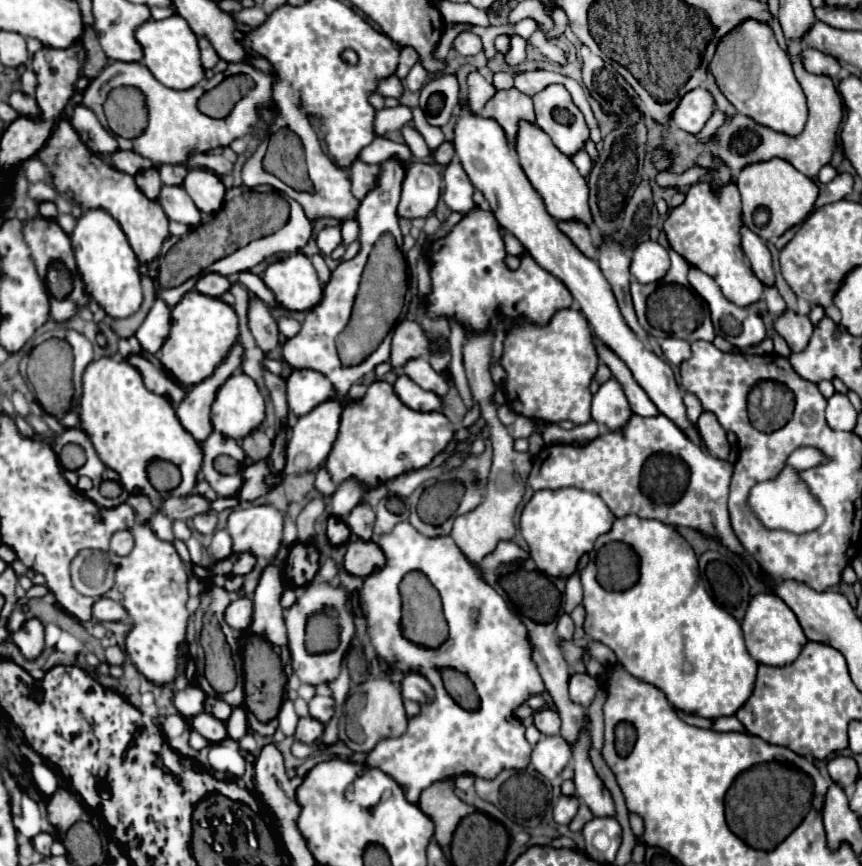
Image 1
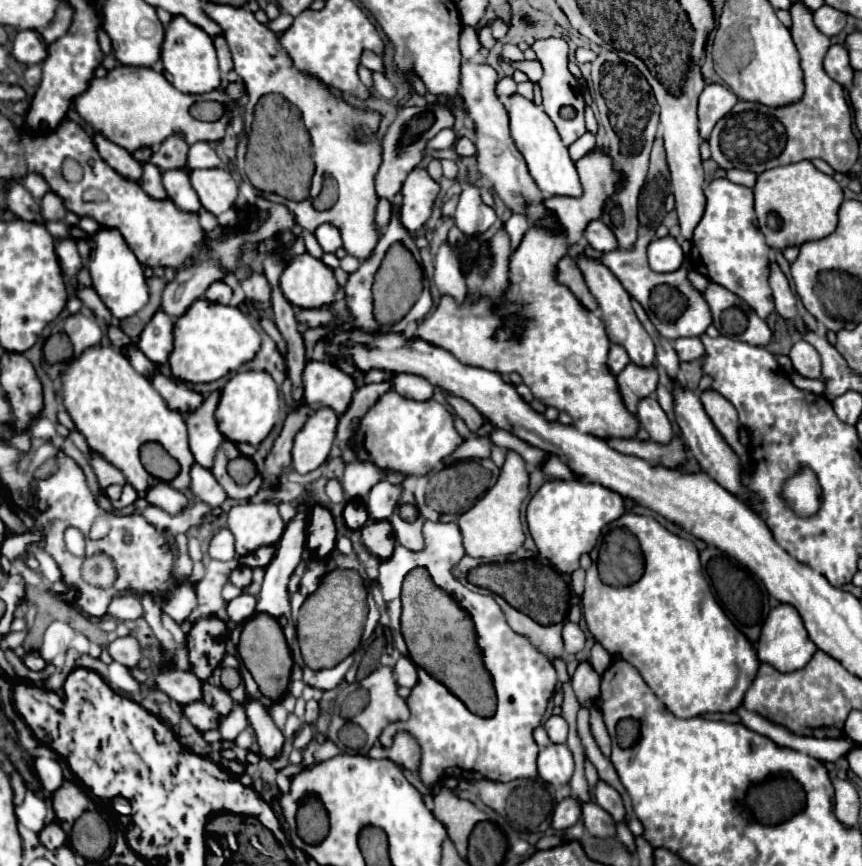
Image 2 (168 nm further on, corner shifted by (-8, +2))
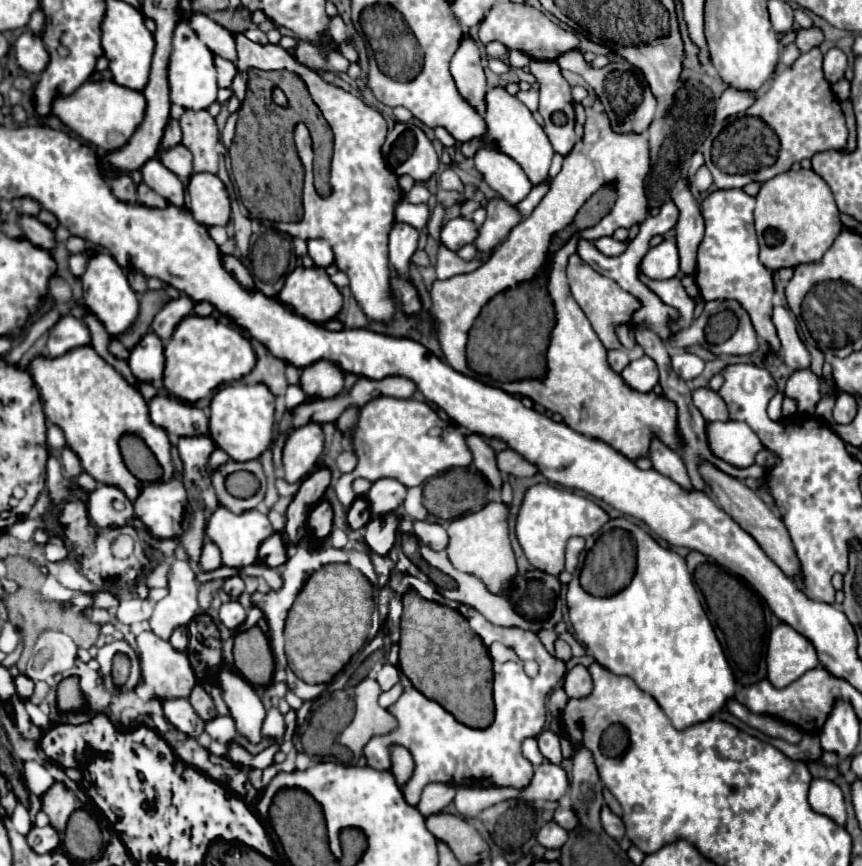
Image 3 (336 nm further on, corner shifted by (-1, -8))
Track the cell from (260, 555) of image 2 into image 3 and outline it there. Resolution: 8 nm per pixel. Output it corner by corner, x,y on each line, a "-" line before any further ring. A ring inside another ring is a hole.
273,533
259,549
259,561
269,567
281,567
287,561
287,541
283,533

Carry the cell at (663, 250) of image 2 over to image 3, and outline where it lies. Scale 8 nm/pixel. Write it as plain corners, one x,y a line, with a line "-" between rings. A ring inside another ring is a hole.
665,239
657,247
651,247
641,261
641,269
651,279
671,279
679,275
679,257
675,241

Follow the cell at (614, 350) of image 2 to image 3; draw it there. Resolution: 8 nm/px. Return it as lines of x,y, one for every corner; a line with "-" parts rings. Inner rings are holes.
613,349
613,351
609,351
607,359
609,359
609,365
613,367
613,371
617,371
617,373
621,373
627,367
627,363
629,363
629,357
627,357
625,349

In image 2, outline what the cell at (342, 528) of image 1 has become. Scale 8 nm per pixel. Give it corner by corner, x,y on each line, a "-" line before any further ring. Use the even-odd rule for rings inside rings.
350,501
344,507
344,521
346,521
346,527
352,529
352,531
362,529
366,525
366,521
368,521
368,513
364,513
364,503

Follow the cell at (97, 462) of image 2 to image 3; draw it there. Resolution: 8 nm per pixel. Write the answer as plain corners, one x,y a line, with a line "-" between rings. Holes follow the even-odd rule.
103,485
103,487
99,487
87,495
87,515
89,515
89,521
97,529
123,527
133,517
133,505
121,489
-
113,501
123,501
125,509
117,511
113,507

